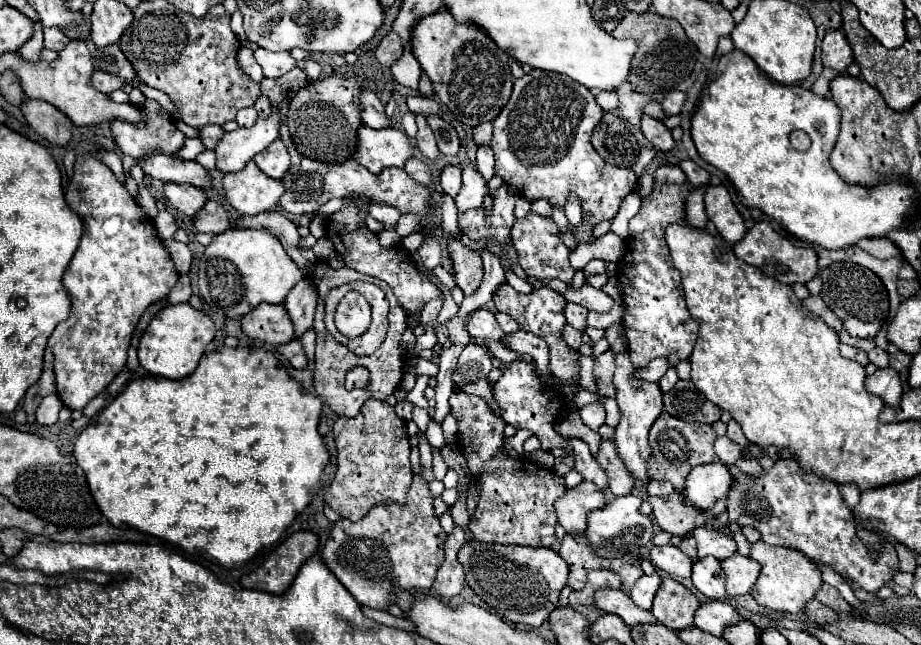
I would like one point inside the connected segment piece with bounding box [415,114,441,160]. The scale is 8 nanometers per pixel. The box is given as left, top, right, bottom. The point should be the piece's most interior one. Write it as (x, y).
(425, 140)

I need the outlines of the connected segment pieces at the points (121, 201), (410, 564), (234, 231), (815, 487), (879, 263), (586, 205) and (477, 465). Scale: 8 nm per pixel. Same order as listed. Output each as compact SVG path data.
M89 154L77 156L73 180L67 186L65 200L69 208L83 220L83 238L79 248L63 274L63 286L71 298L71 314L59 322L49 336L49 346L55 356L55 382L57 396L69 410L83 410L89 400L103 392L109 382L119 374L127 362L127 348L131 334L145 312L145 308L171 292L179 274L169 252L163 248L153 220L141 210L135 198L129 196L125 186L115 174L97 158Z
M415 474L407 504L377 504L359 522L351 522L347 518L335 522L329 540L321 550L321 558L359 604L385 610L393 604L389 596L393 586L409 592L425 592L431 588L437 568L445 558L445 540L447 534L433 512L429 486Z
M229 228L213 238L199 262L199 290L207 308L217 314L239 318L261 302L281 304L287 292L303 278L297 264L267 230Z
M777 460L771 470L763 470L759 476L749 474L749 480L749 484L733 480L729 488L729 522L759 530L767 544L795 548L807 558L831 566L843 578L853 580L861 590L875 592L893 578L899 562L895 548L885 542L879 560L875 562L871 558L865 544L857 538L857 526L851 510L843 504L839 484L815 474L805 474L795 460Z
M871 256L871 268L853 264L853 262L833 262L831 266L823 268L821 280L821 298L827 302L827 308L837 314L843 322L843 328L857 338L875 338L879 328L889 318L889 294L885 294L885 286L897 286L897 274L903 266L903 258L891 260L877 260Z
M533 70L531 74L515 80L513 92L505 108L493 120L493 140L491 148L495 152L495 174L505 180L505 184L513 186L519 196L527 200L545 198L551 206L565 208L567 198L573 194L581 200L583 218L597 226L605 220L615 218L621 200L637 188L637 176L629 168L617 168L601 160L601 156L591 146L591 132L601 120L603 110L597 106L593 94L573 82L569 76L545 70Z
M451 394L449 398L451 414L457 418L457 434L459 434L459 448L461 454L467 460L469 474L479 484L479 502L475 508L475 514L469 522L469 530L475 536L475 540L483 542L497 542L497 544L517 544L517 546L543 546L551 548L555 544L555 508L553 502L565 494L565 480L563 476L557 476L549 468L539 468L539 464L525 460L525 458L511 458L503 452L503 428L505 424L499 424L499 418L489 410L487 402L473 394Z

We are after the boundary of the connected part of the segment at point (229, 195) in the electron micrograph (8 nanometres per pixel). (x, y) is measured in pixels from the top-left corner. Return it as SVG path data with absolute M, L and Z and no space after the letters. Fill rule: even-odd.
M251 160L241 172L223 176L225 200L241 214L261 214L277 208L285 188L279 180L267 178Z

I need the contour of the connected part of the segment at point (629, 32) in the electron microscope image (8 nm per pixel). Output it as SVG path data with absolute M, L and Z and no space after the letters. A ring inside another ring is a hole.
M655 12L627 14L613 30L613 36L633 38L639 44L637 54L631 60L631 70L627 80L631 82L635 92L641 92L641 94L671 90L675 84L679 84L691 74L697 60L697 48L687 40L681 24L677 20L657 16Z

